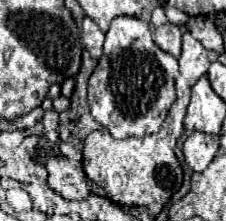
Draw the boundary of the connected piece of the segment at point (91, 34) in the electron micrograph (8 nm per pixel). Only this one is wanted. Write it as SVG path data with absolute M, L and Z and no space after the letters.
M84 17L82 21L82 43L86 47L86 51L94 57L100 59L102 55L102 45L104 45L104 33L96 27L96 23L92 23L92 19Z

